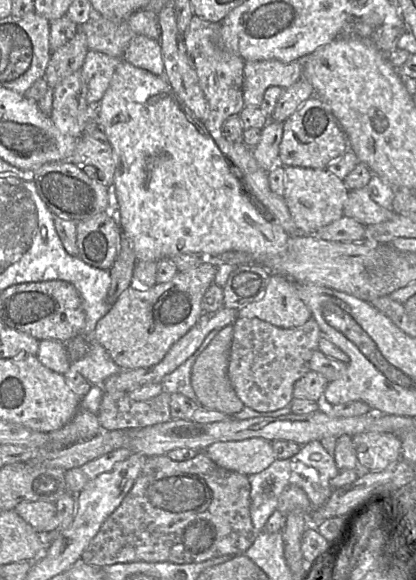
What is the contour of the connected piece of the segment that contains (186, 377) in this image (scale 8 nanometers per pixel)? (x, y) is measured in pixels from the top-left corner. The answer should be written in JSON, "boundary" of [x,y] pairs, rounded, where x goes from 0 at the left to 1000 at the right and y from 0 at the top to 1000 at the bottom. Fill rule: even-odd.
{"boundary":[[[529,567],[510,569],[488,586],[474,603],[430,629],[418,640],[401,645],[387,657],[392,674],[409,679],[433,678],[450,686],[474,691],[471,679],[459,664],[459,636],[476,612],[502,595]]]}

